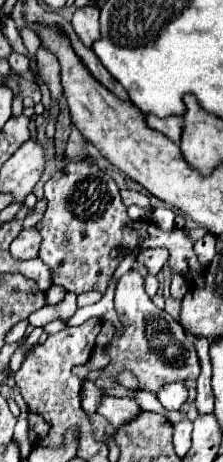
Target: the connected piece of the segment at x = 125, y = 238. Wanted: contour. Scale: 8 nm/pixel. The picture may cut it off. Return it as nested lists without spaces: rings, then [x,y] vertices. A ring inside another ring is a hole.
[[[68,162],[46,182],[44,196],[48,200],[48,208],[44,220],[36,226],[42,234],[38,258],[52,270],[54,284],[62,286],[64,290],[74,294],[82,294],[88,290],[104,292],[110,276],[122,262],[122,256],[118,256],[116,260],[110,258],[112,248],[138,254],[140,250],[158,246],[170,250],[170,268],[176,270],[190,288],[198,288],[204,284],[204,266],[200,266],[192,250],[194,240],[186,234],[186,230],[174,228],[170,232],[164,232],[148,218],[130,220],[126,214],[126,206],[120,200],[116,182],[96,164]],[[138,240],[142,240],[142,248],[138,248]],[[66,244],[72,246],[72,258],[68,258],[66,254]]]

